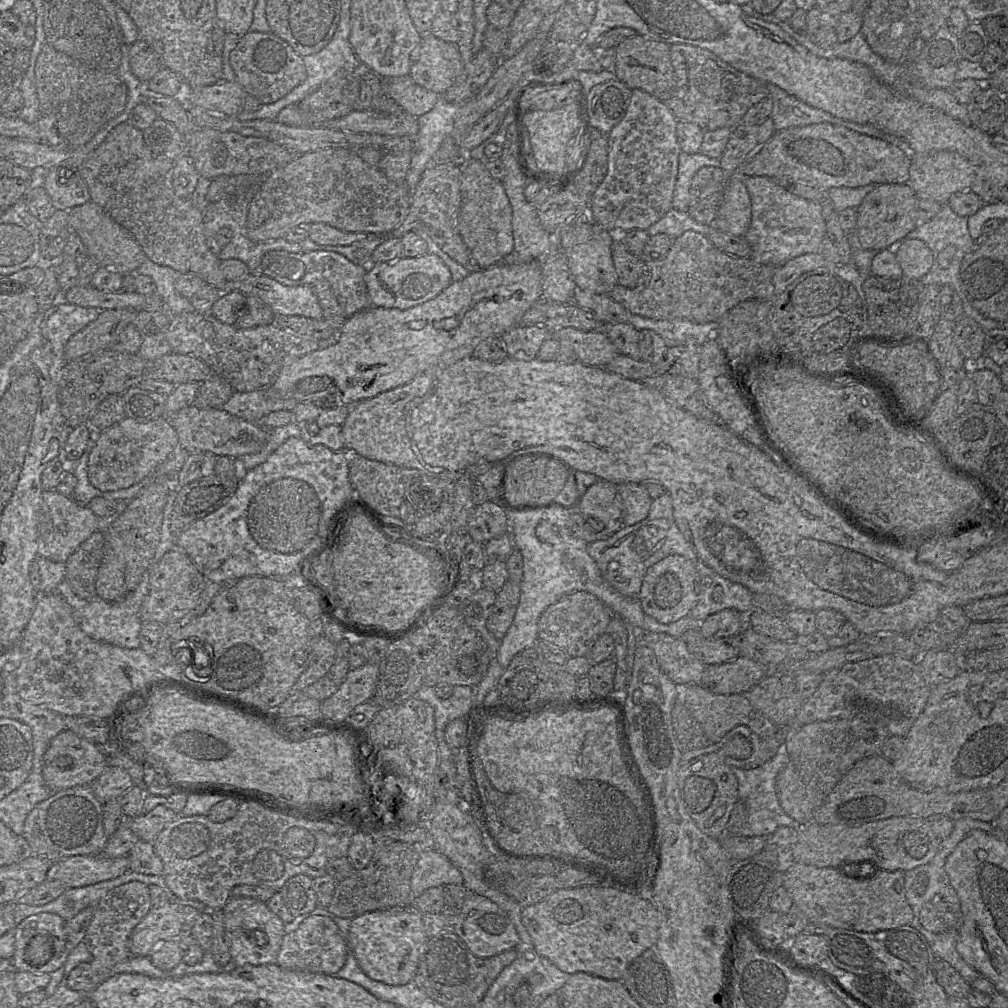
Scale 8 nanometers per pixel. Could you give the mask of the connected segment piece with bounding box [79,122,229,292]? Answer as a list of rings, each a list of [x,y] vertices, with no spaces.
[[[123,122],[110,131],[103,143],[87,156],[79,170],[89,187],[91,201],[98,204],[115,222],[134,236],[147,258],[181,274],[195,274],[221,292],[229,291],[228,281],[220,269],[220,259],[206,245],[202,212],[193,205],[191,198],[184,199],[175,194],[173,162],[154,155],[146,146],[142,132],[128,122]]]

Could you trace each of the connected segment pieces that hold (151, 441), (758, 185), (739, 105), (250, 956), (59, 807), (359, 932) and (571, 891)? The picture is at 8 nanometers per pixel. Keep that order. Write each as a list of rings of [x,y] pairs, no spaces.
[[[125,417],[101,432],[89,455],[88,479],[95,488],[103,492],[128,488],[152,474],[178,444],[178,434],[165,417],[149,422],[138,422]]]
[[[743,177],[743,180],[752,210],[751,223],[744,238],[750,245],[753,261],[778,267],[797,256],[818,253],[826,232],[818,201],[794,195],[770,177]]]
[[[670,45],[670,59],[676,77],[676,87],[664,103],[678,121],[694,123],[704,132],[722,127],[734,128],[742,122],[745,113],[753,105],[769,97],[766,83],[750,77],[721,60],[712,52],[692,45]]]
[[[230,897],[223,907],[225,936],[231,954],[231,961],[237,967],[245,965],[276,964],[286,931],[285,923],[273,913],[267,904],[251,897]]]
[[[93,784],[78,785],[53,793],[28,814],[23,837],[31,854],[55,862],[79,855],[101,854],[109,837],[103,826],[103,807],[93,791]]]
[[[412,904],[375,910],[352,919],[348,947],[367,976],[388,985],[400,986],[413,982],[428,939],[423,913]]]
[[[606,885],[559,889],[537,903],[523,907],[521,917],[539,955],[563,972],[584,972],[607,980],[622,981],[633,960],[655,946],[659,936],[659,912],[653,905],[653,896],[649,901],[639,894]]]

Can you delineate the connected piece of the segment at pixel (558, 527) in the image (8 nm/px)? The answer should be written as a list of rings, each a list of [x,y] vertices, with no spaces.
[[[506,503],[510,521],[510,533],[514,547],[523,556],[523,578],[520,583],[520,600],[513,622],[500,641],[497,660],[506,669],[513,657],[520,651],[536,646],[539,620],[545,610],[557,603],[562,597],[577,591],[586,591],[595,595],[613,613],[626,624],[640,633],[659,632],[680,637],[691,628],[699,628],[699,621],[689,614],[679,620],[664,624],[647,615],[638,598],[622,595],[611,587],[602,577],[601,571],[589,555],[588,544],[570,533],[571,510],[561,506],[522,510]]]

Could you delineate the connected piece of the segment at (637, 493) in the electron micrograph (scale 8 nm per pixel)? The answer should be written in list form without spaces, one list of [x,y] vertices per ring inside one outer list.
[[[641,483],[619,486],[619,497],[625,525],[634,525],[648,516],[653,499]]]

